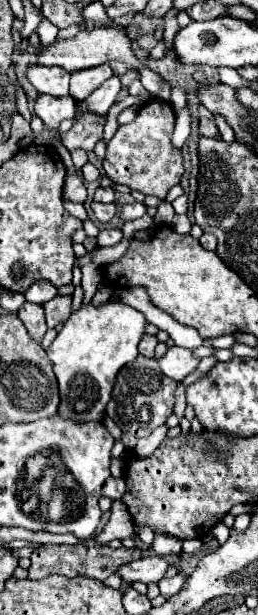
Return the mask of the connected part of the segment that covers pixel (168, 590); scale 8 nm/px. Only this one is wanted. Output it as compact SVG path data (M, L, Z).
M175 575L175 577L171 577L171 579L161 579L161 581L159 581L161 595L163 595L165 599L173 597L175 593L179 593L179 589L181 589L183 585L185 585L185 577L183 577L183 575Z

